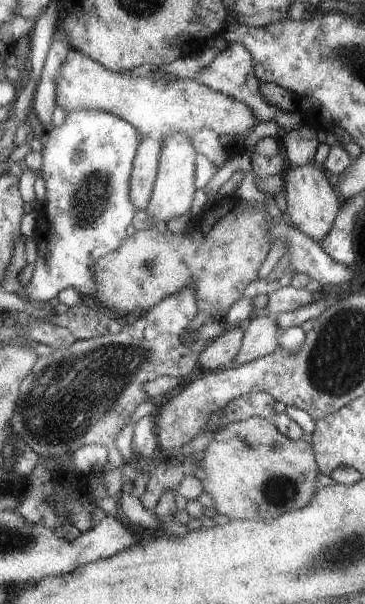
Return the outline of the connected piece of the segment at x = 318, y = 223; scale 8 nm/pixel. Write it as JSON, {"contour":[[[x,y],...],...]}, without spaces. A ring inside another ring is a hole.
{"contour":[[[314,161],[299,164],[298,167],[289,165],[284,173],[282,191],[286,204],[284,212],[286,222],[319,242],[331,228],[341,204],[341,199],[334,187],[330,186],[322,166]]]}

